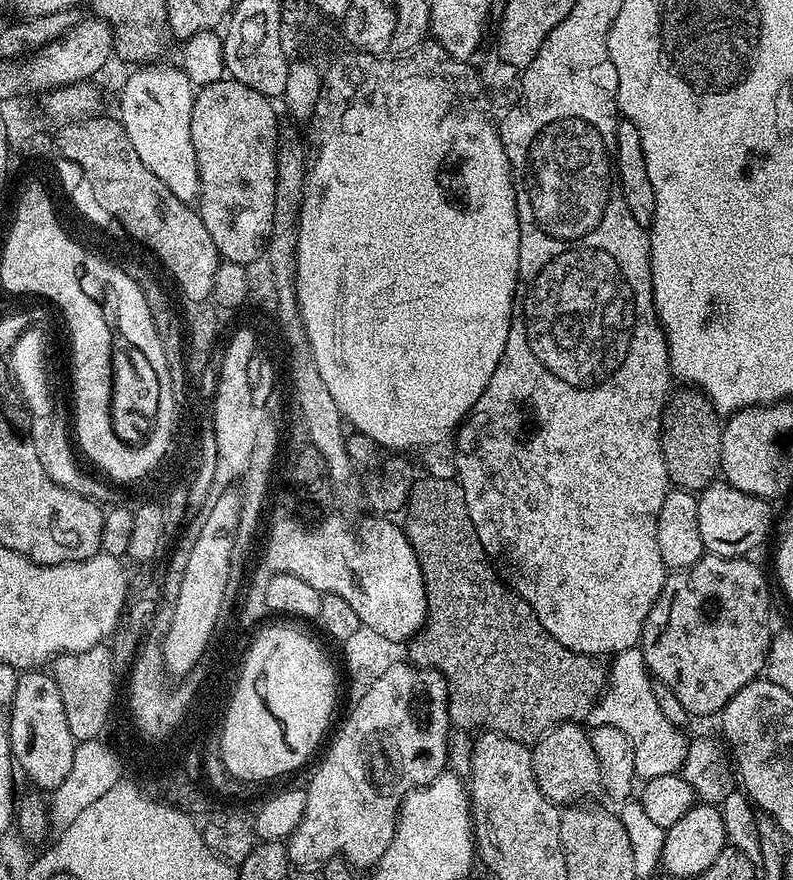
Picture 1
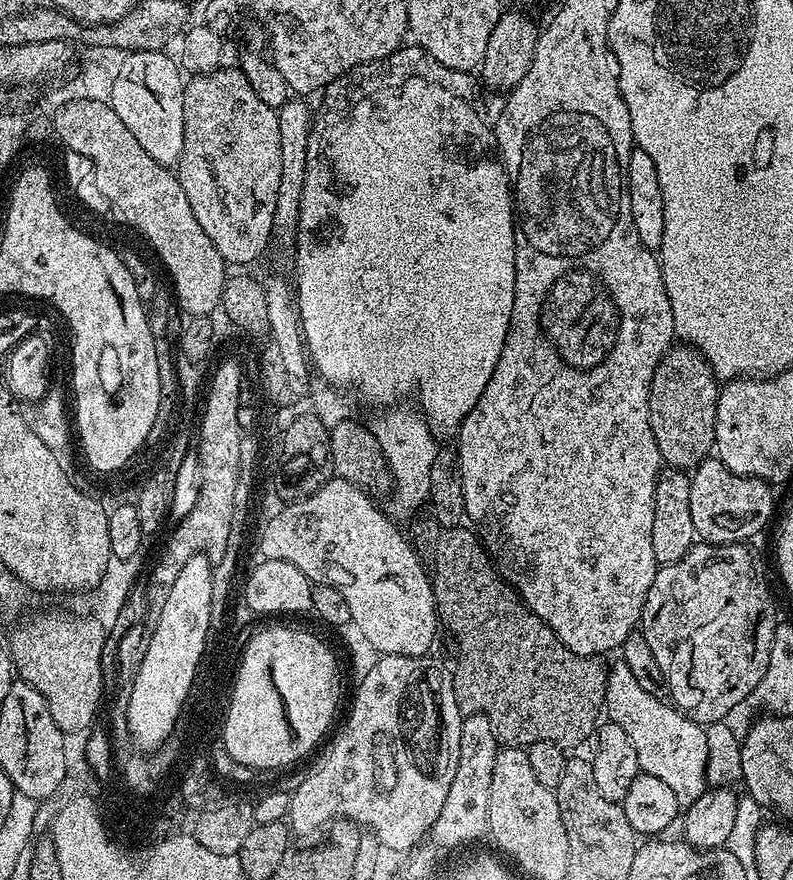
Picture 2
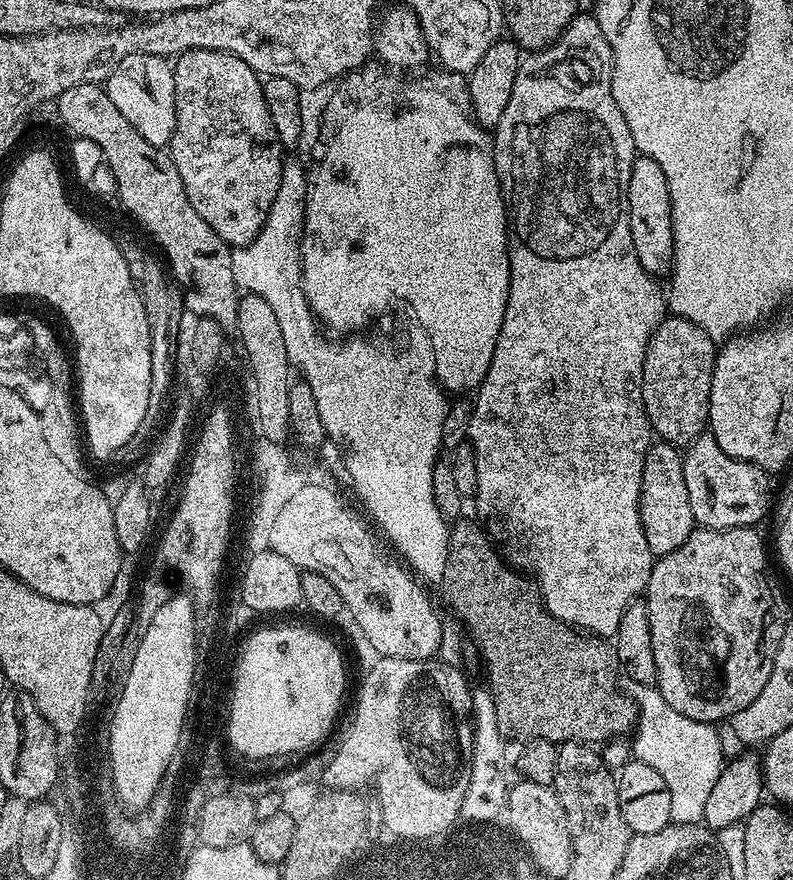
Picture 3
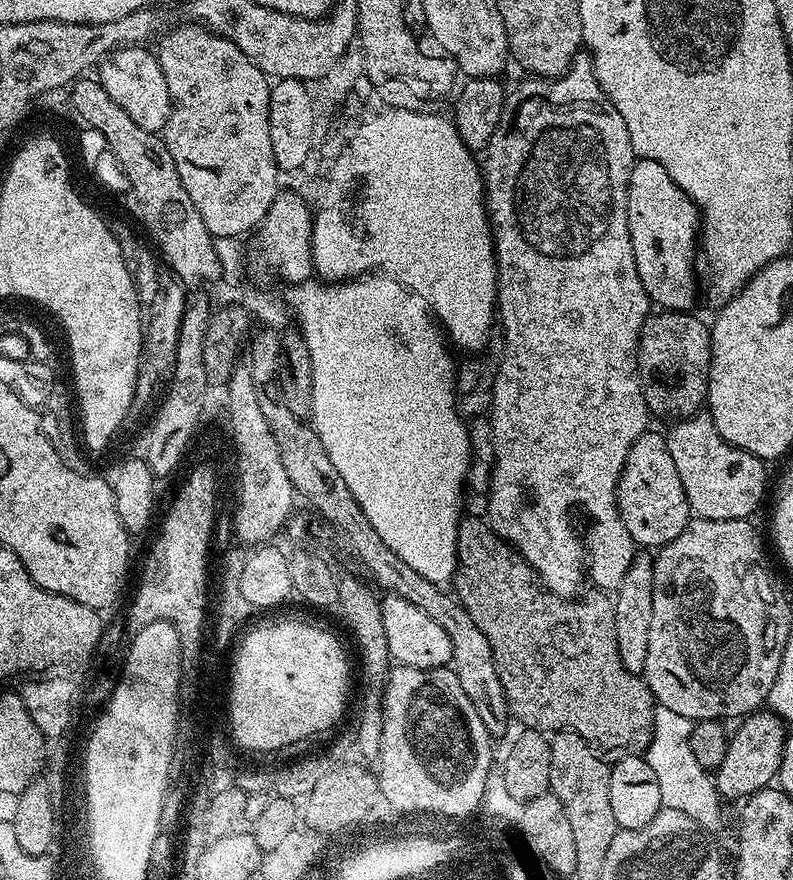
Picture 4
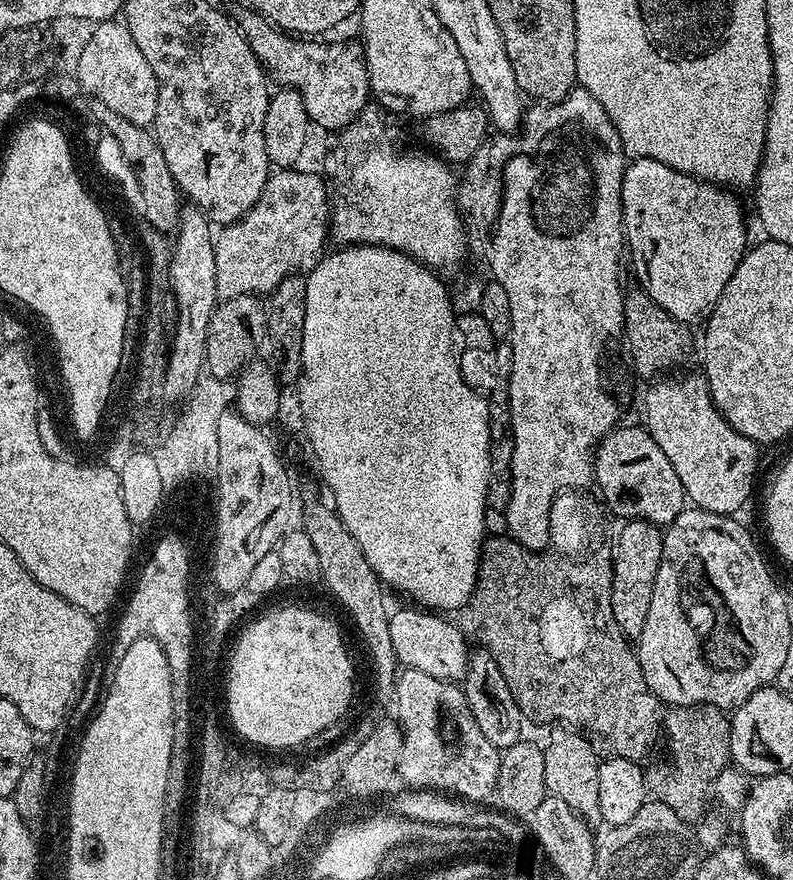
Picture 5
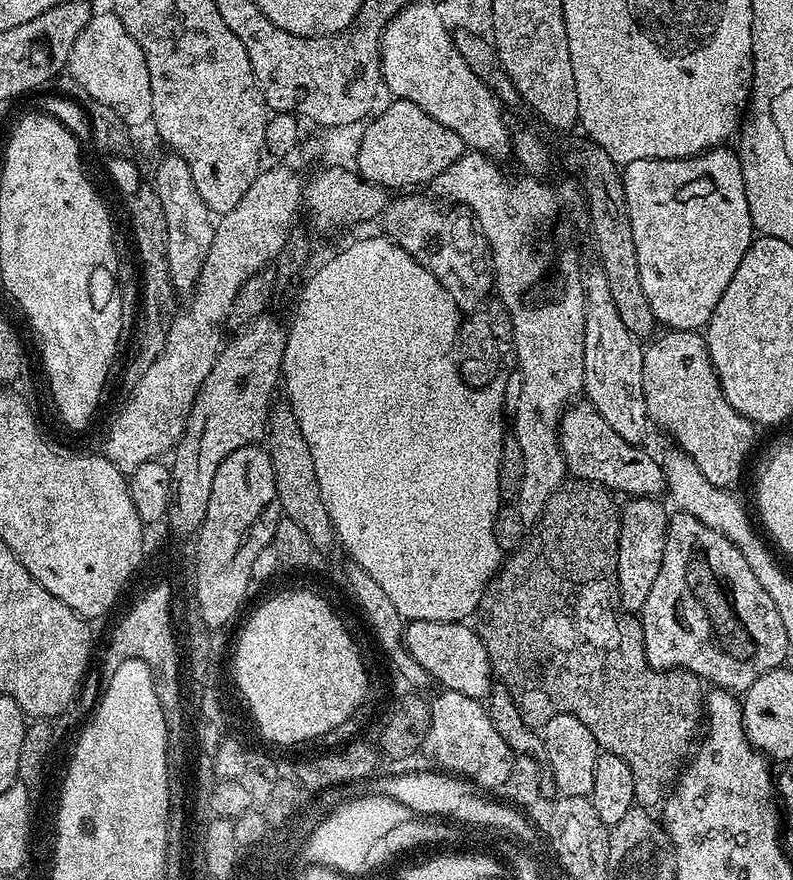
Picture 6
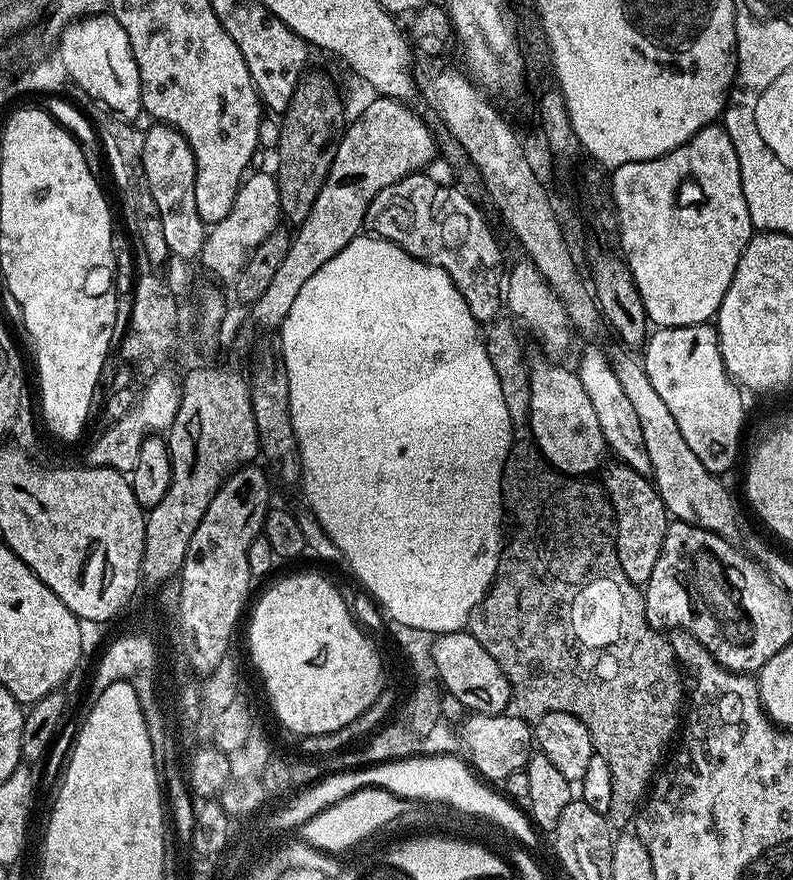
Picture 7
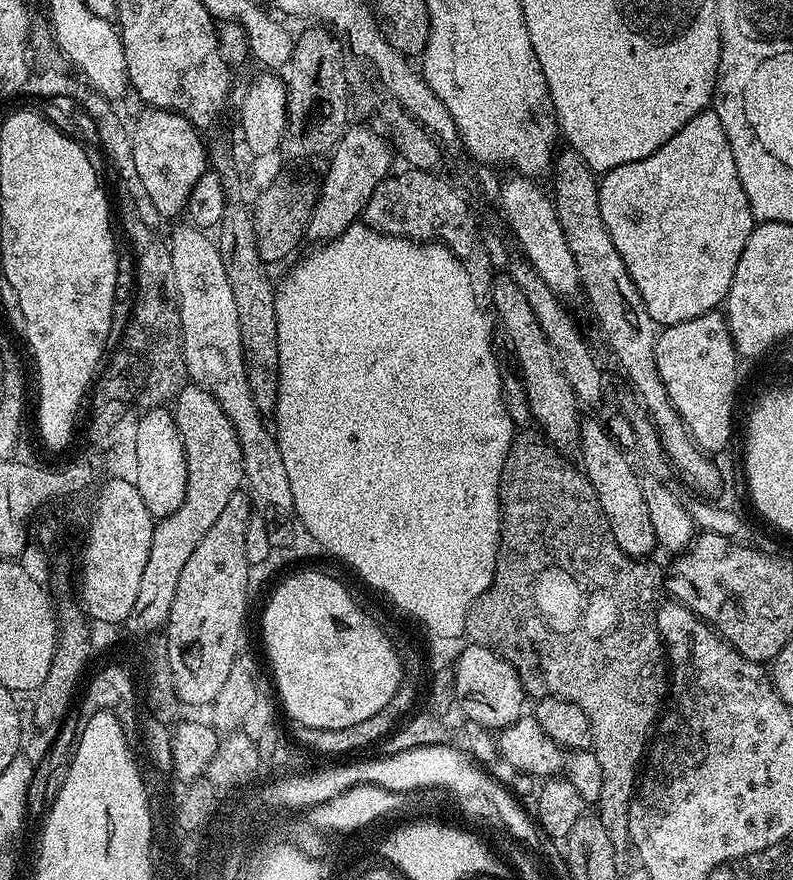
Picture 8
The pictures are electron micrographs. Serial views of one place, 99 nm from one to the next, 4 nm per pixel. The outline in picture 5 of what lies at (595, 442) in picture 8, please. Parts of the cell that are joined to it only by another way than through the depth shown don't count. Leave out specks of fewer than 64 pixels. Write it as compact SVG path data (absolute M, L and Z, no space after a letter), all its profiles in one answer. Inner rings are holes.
M629 520L621 523L620 537L615 537L612 554L612 593L610 606L618 630L629 641L639 641L642 626L646 626L646 613L650 611L650 598L654 595L654 582L658 578L658 566L662 562L664 533L649 520Z

